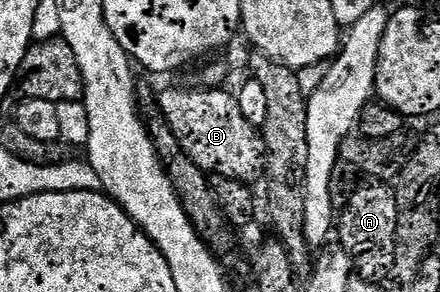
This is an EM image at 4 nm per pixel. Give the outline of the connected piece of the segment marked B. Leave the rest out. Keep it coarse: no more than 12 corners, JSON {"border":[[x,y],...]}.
{"border":[[223,87],[157,97],[203,172],[250,182],[263,134]]}

